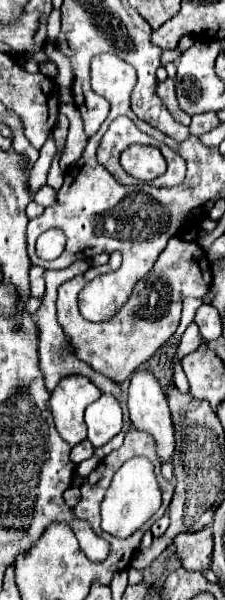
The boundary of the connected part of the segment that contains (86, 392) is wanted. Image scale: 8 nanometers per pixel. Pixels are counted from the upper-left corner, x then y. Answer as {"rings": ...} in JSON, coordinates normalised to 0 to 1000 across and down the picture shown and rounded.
{"rings":[[[356,623],[284,627],[240,647],[222,660],[231,697],[258,723],[311,743],[338,743],[364,733],[382,733],[373,683],[444,660],[453,660],[453,650],[400,630]]]}

